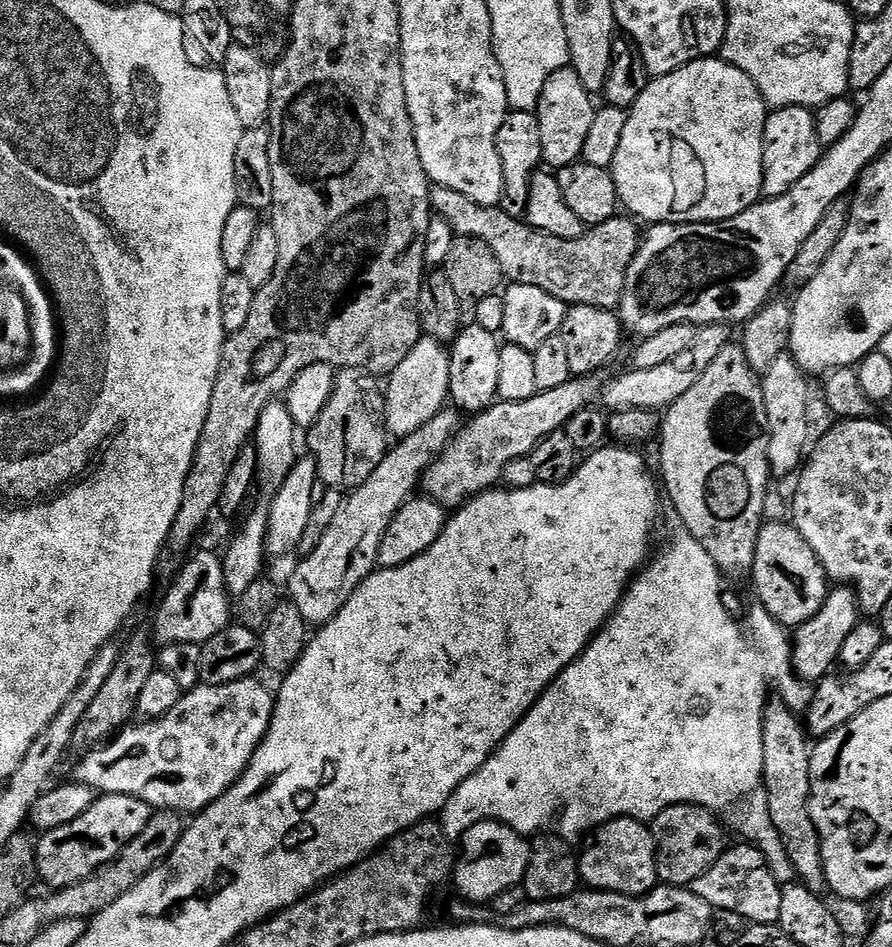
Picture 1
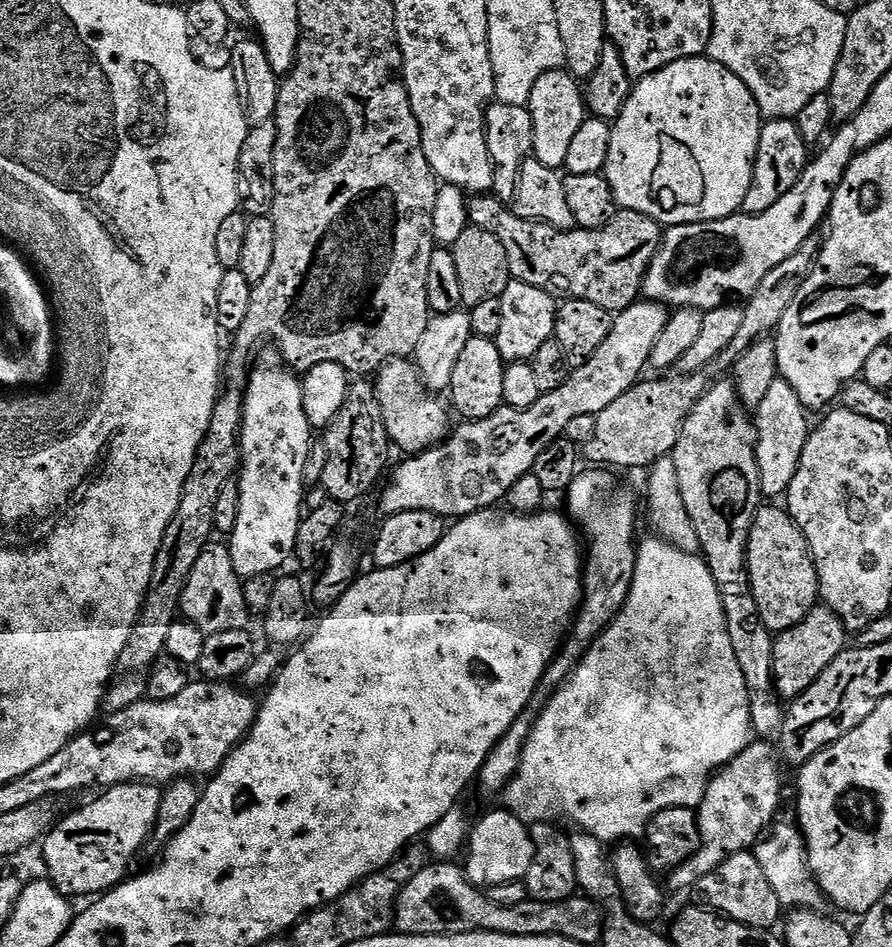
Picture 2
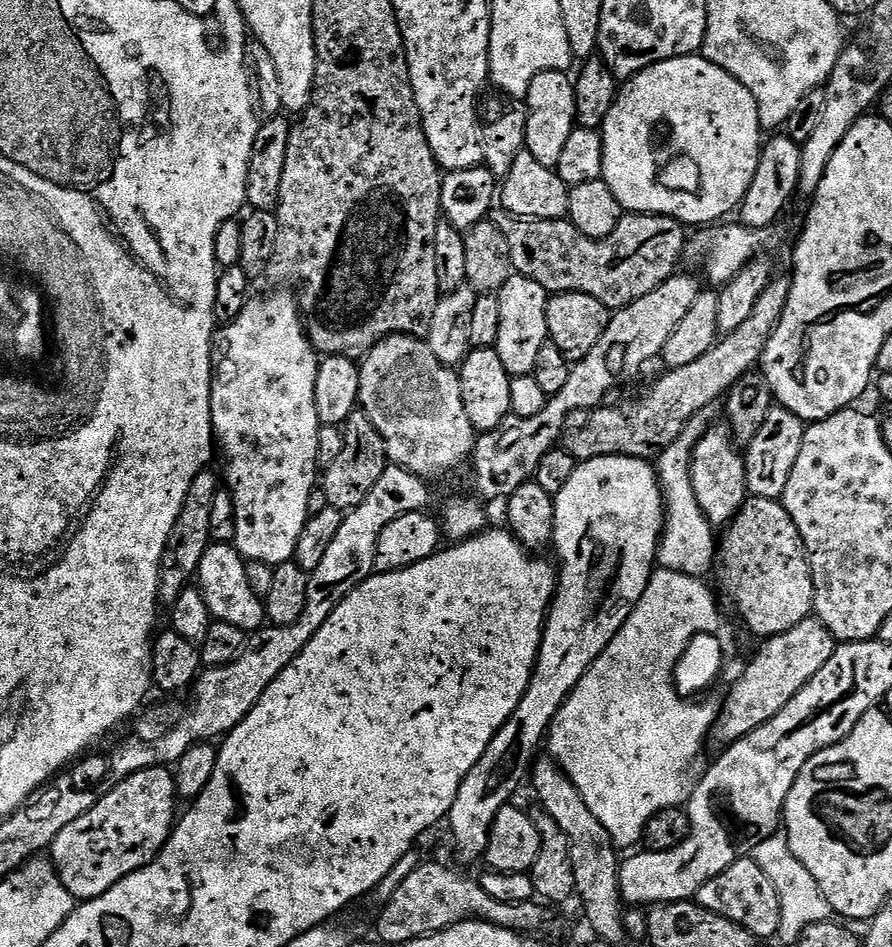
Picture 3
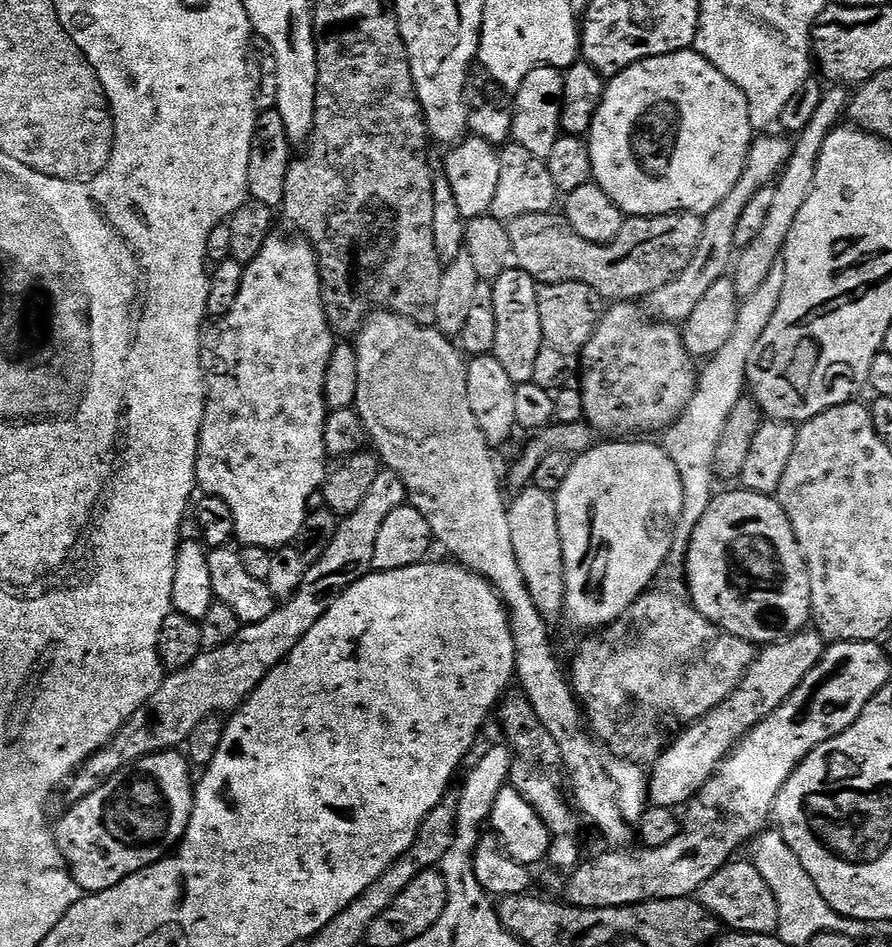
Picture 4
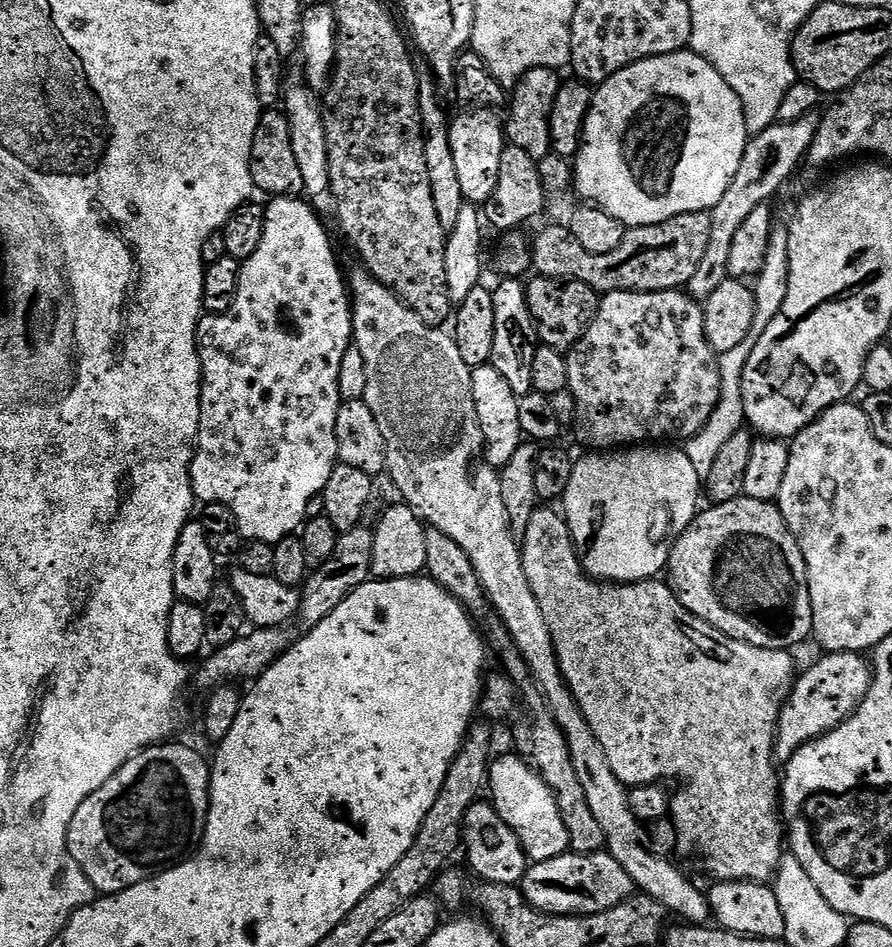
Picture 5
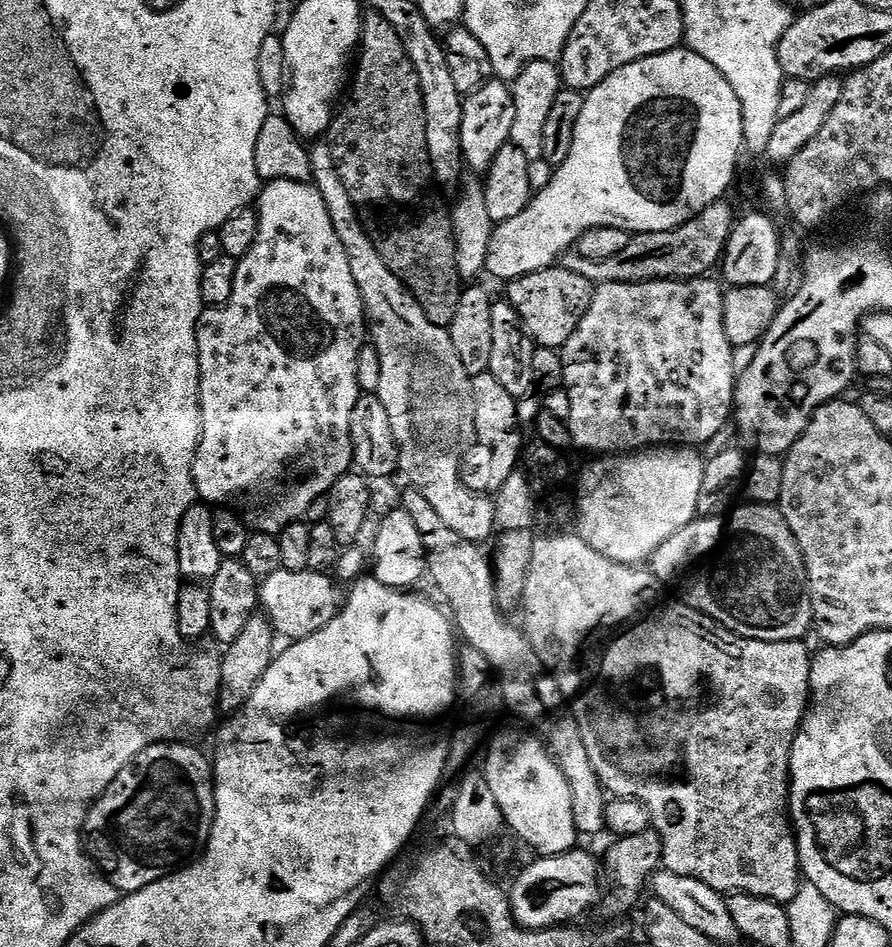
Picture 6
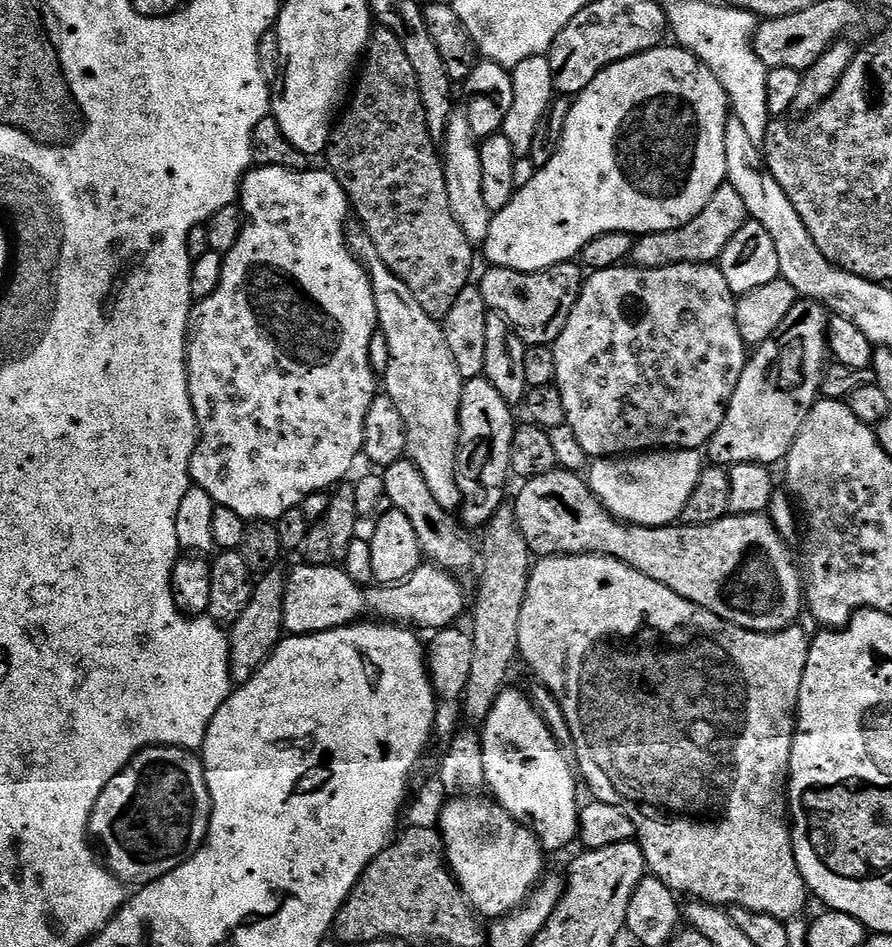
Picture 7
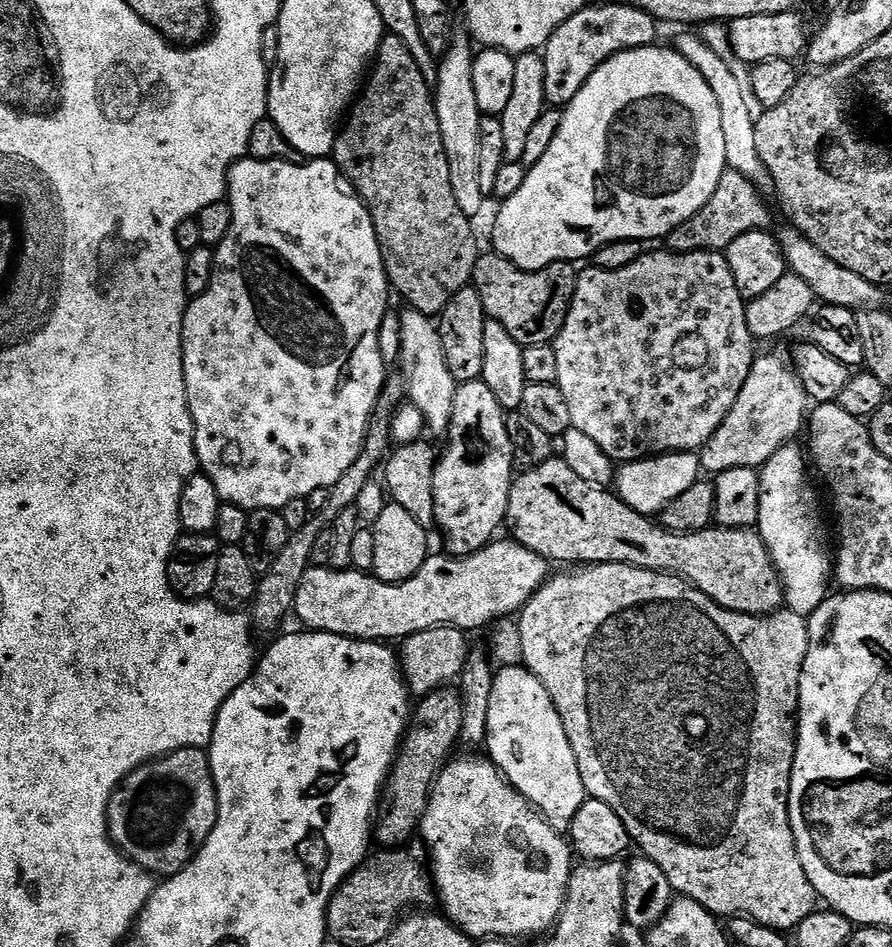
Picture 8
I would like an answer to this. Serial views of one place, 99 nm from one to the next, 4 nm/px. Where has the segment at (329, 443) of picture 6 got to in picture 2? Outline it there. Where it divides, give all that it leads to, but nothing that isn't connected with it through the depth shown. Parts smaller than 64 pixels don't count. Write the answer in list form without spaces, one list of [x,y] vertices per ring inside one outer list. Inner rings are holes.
[[[261,351],[260,365],[251,369],[248,387],[244,390],[244,417],[240,420],[240,469],[238,483],[238,522],[230,533],[230,547],[234,570],[242,578],[275,573],[295,553],[298,526],[305,511],[306,458],[314,443],[314,430],[302,406],[302,383],[295,371],[282,363],[279,352]]]

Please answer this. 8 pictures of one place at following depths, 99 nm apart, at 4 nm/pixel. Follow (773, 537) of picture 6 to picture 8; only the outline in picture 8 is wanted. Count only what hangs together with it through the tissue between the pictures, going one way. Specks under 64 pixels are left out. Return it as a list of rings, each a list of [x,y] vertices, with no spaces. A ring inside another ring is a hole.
[[[553,458],[542,462],[538,466],[521,471],[519,475],[513,479],[512,489],[508,495],[508,514],[506,517],[506,528],[509,528],[511,539],[517,540],[522,546],[526,546],[530,550],[534,550],[534,554],[543,556],[549,562],[564,564],[560,566],[587,566],[589,564],[625,564],[626,566],[634,566],[635,568],[645,568],[646,570],[654,570],[655,572],[670,572],[673,576],[681,576],[687,580],[689,584],[693,584],[698,590],[702,590],[702,594],[709,596],[714,602],[718,602],[720,608],[725,608],[731,612],[738,614],[750,614],[751,616],[768,616],[771,612],[781,611],[784,604],[784,583],[780,580],[778,570],[774,566],[774,562],[770,558],[770,550],[766,550],[766,542],[762,542],[759,531],[750,528],[721,528],[713,526],[702,530],[701,532],[668,532],[661,528],[655,519],[642,515],[638,510],[634,510],[627,502],[620,499],[615,491],[609,490],[607,487],[599,484],[591,484],[586,482],[586,478],[578,478],[578,474],[574,474],[574,470],[570,470],[570,466],[566,466],[566,462],[562,458]]]

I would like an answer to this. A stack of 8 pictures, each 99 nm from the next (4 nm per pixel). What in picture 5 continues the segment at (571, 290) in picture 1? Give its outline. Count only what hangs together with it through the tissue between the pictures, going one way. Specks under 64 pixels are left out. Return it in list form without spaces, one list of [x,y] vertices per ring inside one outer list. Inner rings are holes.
[[[691,212],[678,214],[666,222],[658,222],[654,226],[629,228],[624,233],[622,243],[610,254],[590,254],[578,243],[578,238],[563,223],[552,224],[544,228],[536,237],[531,237],[531,267],[541,276],[549,276],[555,280],[577,280],[590,286],[597,294],[609,292],[670,292],[683,289],[694,278],[694,270],[698,270],[698,262],[706,255],[706,246],[710,242],[711,215],[708,212]]]

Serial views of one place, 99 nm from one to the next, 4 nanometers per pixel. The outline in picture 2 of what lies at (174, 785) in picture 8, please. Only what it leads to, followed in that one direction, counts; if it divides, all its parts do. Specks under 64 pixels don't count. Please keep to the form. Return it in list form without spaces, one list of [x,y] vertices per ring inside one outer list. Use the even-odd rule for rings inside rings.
[[[151,782],[113,784],[101,792],[104,793],[97,800],[90,801],[85,808],[80,808],[69,816],[67,813],[42,841],[44,864],[48,867],[47,879],[59,892],[69,898],[75,898],[75,896],[92,898],[121,883],[129,875],[128,867],[131,866],[132,859],[139,854],[140,848],[142,852],[147,845],[148,837],[152,835],[152,828],[158,818],[161,789]]]

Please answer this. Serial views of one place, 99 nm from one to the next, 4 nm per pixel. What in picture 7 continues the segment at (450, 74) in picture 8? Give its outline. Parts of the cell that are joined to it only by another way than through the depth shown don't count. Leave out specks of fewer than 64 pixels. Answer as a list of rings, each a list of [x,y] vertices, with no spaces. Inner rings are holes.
[[[453,111],[442,141],[442,159],[446,174],[446,194],[450,194],[450,210],[458,221],[458,226],[462,226],[462,234],[466,234],[468,241],[474,246],[483,245],[494,214],[482,198],[480,146],[474,130],[470,130],[467,111]]]

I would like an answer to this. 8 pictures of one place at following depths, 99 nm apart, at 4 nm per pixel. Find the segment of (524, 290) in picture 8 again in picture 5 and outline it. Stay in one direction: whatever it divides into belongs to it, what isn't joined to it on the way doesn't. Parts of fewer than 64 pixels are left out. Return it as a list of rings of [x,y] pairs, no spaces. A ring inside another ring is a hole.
[[[539,274],[533,277],[533,280],[526,284],[526,302],[536,324],[539,343],[561,350],[574,347],[600,309],[601,297],[590,286],[577,280],[555,280]]]

